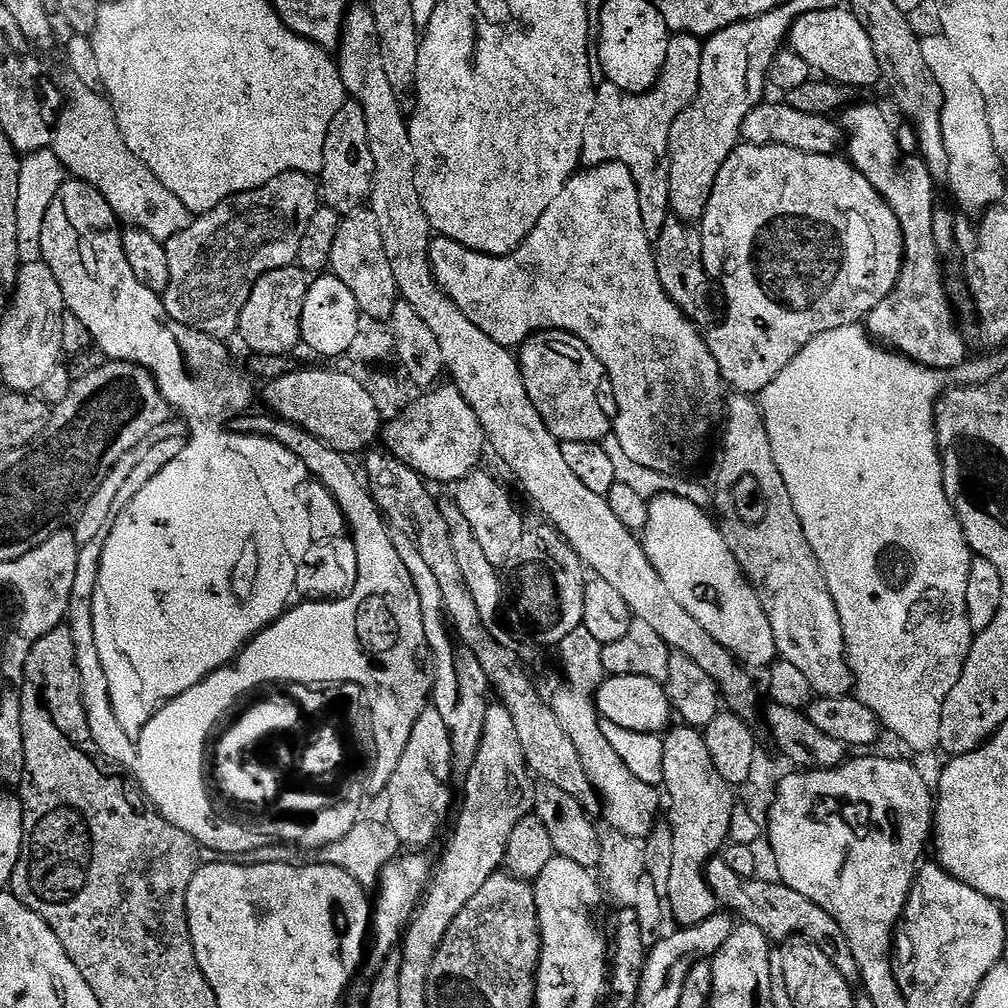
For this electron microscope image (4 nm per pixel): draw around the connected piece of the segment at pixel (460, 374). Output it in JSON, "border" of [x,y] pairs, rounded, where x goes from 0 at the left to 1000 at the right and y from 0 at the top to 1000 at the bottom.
{"border":[[[350,3],[341,13],[341,30],[337,33],[336,52],[335,66],[341,82],[341,90],[353,100],[355,105],[359,105],[359,113],[363,117],[367,153],[371,153],[371,185],[369,186],[367,209],[371,212],[371,216],[375,216],[375,228],[379,228],[379,244],[383,244],[383,257],[387,259],[387,269],[391,271],[393,289],[396,297],[411,304],[411,309],[419,314],[419,319],[423,319],[423,323],[427,323],[427,328],[431,330],[431,336],[435,338],[435,344],[438,347],[440,368],[446,374],[447,380],[452,382],[458,395],[462,395],[462,399],[466,399],[466,407],[470,407],[470,411],[474,411],[474,419],[478,419],[483,443],[487,447],[489,444],[493,454],[512,471],[512,476],[520,483],[521,490],[536,503],[537,510],[544,515],[541,517],[551,524],[559,532],[560,537],[573,550],[580,564],[587,566],[588,563],[591,566],[588,568],[594,574],[605,577],[605,581],[609,581],[609,585],[613,585],[613,589],[617,589],[628,612],[642,617],[668,647],[676,647],[687,653],[688,657],[692,657],[692,661],[696,661],[696,665],[700,665],[700,669],[704,669],[704,673],[708,673],[711,683],[714,684],[717,697],[727,708],[734,710],[738,715],[748,715],[749,710],[751,713],[752,707],[755,705],[756,697],[754,698],[754,690],[750,688],[750,679],[746,676],[747,668],[730,652],[724,650],[715,639],[708,637],[708,633],[704,633],[704,629],[700,629],[700,625],[696,625],[696,621],[692,621],[692,616],[686,609],[681,609],[681,605],[677,605],[677,601],[673,601],[669,589],[665,589],[661,577],[657,577],[653,565],[649,565],[645,554],[639,549],[638,539],[633,535],[632,529],[621,526],[621,522],[617,522],[617,518],[613,518],[609,506],[605,506],[602,495],[581,486],[581,482],[577,482],[575,475],[565,466],[564,460],[558,455],[557,438],[553,437],[550,431],[546,431],[542,419],[538,419],[534,407],[530,407],[530,399],[526,399],[526,391],[522,391],[515,356],[505,346],[490,339],[490,335],[486,335],[486,331],[478,331],[478,327],[474,327],[474,323],[470,323],[470,319],[466,319],[466,315],[462,315],[462,312],[458,312],[458,308],[454,308],[454,304],[450,304],[448,297],[437,287],[433,273],[429,271],[429,261],[425,255],[425,245],[429,243],[431,231],[419,208],[419,200],[415,192],[413,154],[411,145],[407,141],[403,111],[397,108],[398,96],[391,93],[391,88],[383,77],[383,64],[379,62],[379,46],[375,38],[375,22],[371,22],[371,14],[364,3]]]}

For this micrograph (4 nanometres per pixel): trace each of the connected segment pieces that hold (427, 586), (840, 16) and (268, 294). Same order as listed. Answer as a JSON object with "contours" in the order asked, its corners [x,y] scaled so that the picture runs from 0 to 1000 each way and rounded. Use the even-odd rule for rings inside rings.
{"contours":[[[[393,528],[389,533],[389,537],[391,538],[391,546],[395,546],[395,551],[399,553],[399,558],[403,561],[403,565],[407,565],[407,573],[415,585],[415,597],[419,601],[419,617],[423,625],[421,638],[427,652],[427,666],[429,668],[429,689],[427,694],[435,704],[435,708],[446,711],[450,708],[450,700],[454,696],[453,644],[448,643],[449,632],[446,630],[446,623],[442,618],[438,584],[435,582],[435,576],[432,575],[431,568],[427,566],[425,559],[420,556],[419,550],[415,550],[415,542],[412,541],[408,532],[404,532],[403,529]]],[[[840,7],[796,14],[796,18],[788,22],[786,31],[782,33],[781,43],[785,51],[792,53],[814,76],[828,79],[830,83],[856,89],[874,82],[867,42],[863,42],[863,34],[859,34],[855,22],[851,22],[851,18],[847,18]]],[[[296,264],[268,268],[254,278],[253,284],[248,288],[248,296],[244,296],[244,304],[240,304],[236,326],[237,336],[242,336],[247,350],[285,354],[286,349],[299,344],[300,300],[304,300],[307,281],[307,275]]]]}

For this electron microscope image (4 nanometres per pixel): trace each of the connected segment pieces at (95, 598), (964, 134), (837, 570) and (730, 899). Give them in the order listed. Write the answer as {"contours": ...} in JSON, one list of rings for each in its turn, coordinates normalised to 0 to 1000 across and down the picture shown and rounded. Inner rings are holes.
{"contours":[[[[74,177],[64,178],[63,184],[58,188],[54,200],[50,200],[50,208],[46,208],[46,220],[42,220],[42,257],[45,262],[54,268],[54,276],[58,276],[58,284],[62,284],[64,307],[85,322],[89,327],[92,342],[104,349],[107,357],[124,357],[130,361],[141,363],[153,376],[161,395],[167,400],[168,405],[179,409],[187,416],[187,421],[191,425],[190,434],[186,434],[181,450],[161,466],[129,498],[131,504],[124,509],[115,521],[107,545],[98,549],[99,556],[99,580],[91,591],[91,639],[97,656],[98,666],[107,677],[105,693],[113,698],[115,710],[119,719],[128,727],[136,727],[141,719],[153,711],[168,694],[178,690],[180,683],[187,685],[196,677],[203,675],[210,667],[224,659],[229,659],[238,650],[239,643],[250,632],[267,623],[267,621],[283,610],[286,594],[298,599],[302,591],[310,593],[331,593],[342,588],[349,579],[349,545],[351,538],[345,526],[345,519],[341,516],[339,506],[331,498],[327,489],[317,481],[313,472],[309,472],[300,462],[300,458],[284,442],[272,438],[268,435],[259,433],[244,433],[229,427],[221,429],[218,421],[225,422],[235,413],[245,410],[250,401],[250,381],[247,370],[242,369],[232,362],[226,361],[226,349],[221,345],[219,338],[212,333],[205,333],[188,323],[181,323],[170,317],[163,307],[163,299],[156,291],[145,288],[137,276],[133,276],[133,268],[129,268],[129,260],[125,260],[125,248],[121,248],[121,222],[115,217],[113,208],[105,200],[105,196],[93,185]]],[[[935,34],[919,37],[914,39],[913,45],[919,57],[919,65],[923,65],[935,91],[935,133],[938,141],[938,153],[942,153],[939,186],[944,186],[949,200],[958,209],[975,211],[995,199],[992,197],[996,194],[998,175],[982,133],[982,117],[976,107],[976,98],[970,85],[966,85],[966,77],[962,77],[950,50],[946,50],[946,45],[942,43],[942,38]]],[[[852,320],[831,323],[831,327],[819,327],[819,331],[809,333],[752,393],[760,431],[764,435],[764,446],[768,446],[768,458],[772,458],[772,470],[776,470],[780,486],[784,486],[792,518],[796,518],[798,532],[815,562],[819,581],[827,593],[827,601],[831,601],[831,613],[835,613],[841,660],[847,672],[847,689],[863,700],[874,719],[880,725],[882,722],[905,746],[928,747],[932,743],[935,700],[942,685],[950,681],[950,673],[954,673],[954,661],[958,661],[966,634],[962,613],[958,609],[958,577],[962,577],[966,549],[958,538],[952,516],[937,485],[937,460],[933,456],[933,442],[929,439],[929,406],[926,401],[941,384],[940,373],[939,368],[908,361],[906,357],[896,356],[893,350],[870,341],[861,332],[860,324]]],[[[716,851],[703,853],[701,861],[698,862],[698,870],[702,872],[704,883],[711,894],[717,900],[719,897],[723,906],[731,910],[734,908],[733,912],[737,916],[752,919],[752,923],[756,923],[756,927],[760,927],[763,934],[782,935],[787,931],[797,931],[811,937],[815,946],[819,946],[819,950],[823,950],[823,954],[831,958],[831,966],[835,966],[835,970],[843,974],[852,973],[851,954],[847,954],[847,946],[843,942],[839,927],[835,927],[835,919],[831,919],[831,915],[827,915],[827,911],[823,911],[823,907],[819,907],[819,903],[813,901],[804,891],[796,891],[792,883],[784,883],[773,875],[765,877],[762,873],[754,873],[755,871],[738,873],[728,867],[728,863],[724,863],[724,859],[720,859]]]]}

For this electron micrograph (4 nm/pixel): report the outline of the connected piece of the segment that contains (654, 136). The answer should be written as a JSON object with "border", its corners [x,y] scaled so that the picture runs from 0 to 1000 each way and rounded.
{"border":[[[673,32],[664,39],[661,65],[643,91],[615,91],[605,82],[596,82],[591,89],[591,104],[581,125],[581,137],[577,137],[575,161],[579,167],[611,159],[629,173],[637,204],[637,220],[648,239],[655,235],[657,224],[661,224],[665,216],[665,129],[673,113],[680,111],[692,93],[697,53],[698,40],[695,37]]]}

